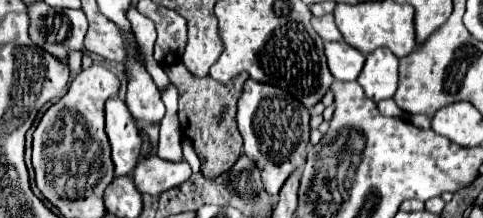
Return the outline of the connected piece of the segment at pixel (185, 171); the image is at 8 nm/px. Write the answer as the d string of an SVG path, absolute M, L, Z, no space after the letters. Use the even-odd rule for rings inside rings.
M159 157L143 159L143 163L137 163L133 171L135 187L141 193L149 193L149 195L161 195L163 191L179 187L189 177L191 177L191 167L187 161L169 163Z

